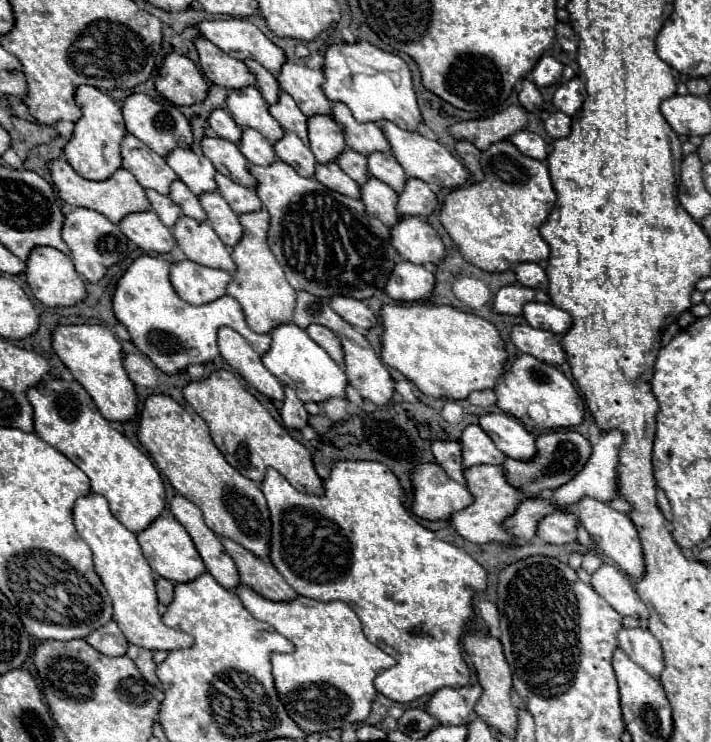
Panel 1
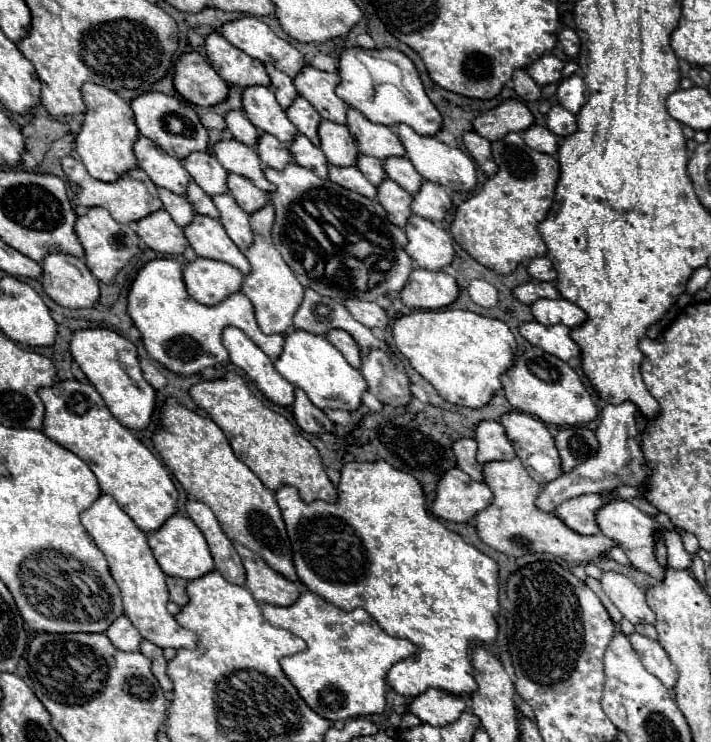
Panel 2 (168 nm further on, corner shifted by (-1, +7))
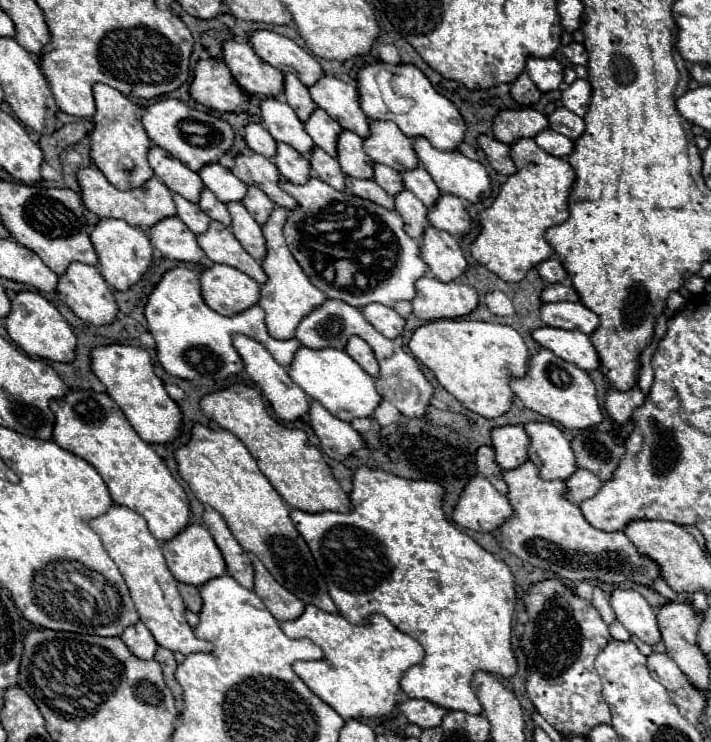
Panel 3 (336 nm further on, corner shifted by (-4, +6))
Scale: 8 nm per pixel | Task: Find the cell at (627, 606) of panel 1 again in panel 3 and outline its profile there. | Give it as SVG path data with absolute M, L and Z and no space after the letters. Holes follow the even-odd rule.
M614 589L610 605L616 613L616 619L630 631L630 635L640 637L648 645L656 645L662 641L656 623L656 611L638 591Z

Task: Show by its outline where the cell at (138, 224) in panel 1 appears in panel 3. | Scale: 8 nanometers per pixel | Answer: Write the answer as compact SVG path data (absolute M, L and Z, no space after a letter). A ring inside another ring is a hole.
M178 217L162 219L148 235L152 245L168 259L198 263L204 257L204 251L196 243L196 235Z

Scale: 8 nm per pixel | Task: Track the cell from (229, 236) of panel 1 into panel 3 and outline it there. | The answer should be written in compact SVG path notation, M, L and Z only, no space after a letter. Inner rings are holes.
M228 203L232 215L232 233L242 243L242 247L256 259L262 261L266 255L266 241L262 241L262 227L252 219L242 203Z

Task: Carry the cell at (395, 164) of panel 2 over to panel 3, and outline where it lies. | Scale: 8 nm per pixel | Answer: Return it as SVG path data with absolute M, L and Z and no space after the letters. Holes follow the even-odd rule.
M418 167L418 169L402 173L402 177L404 177L404 187L408 191L412 191L426 207L436 205L436 201L440 197L440 189L436 187L436 183L432 181L432 177L428 175L426 169Z

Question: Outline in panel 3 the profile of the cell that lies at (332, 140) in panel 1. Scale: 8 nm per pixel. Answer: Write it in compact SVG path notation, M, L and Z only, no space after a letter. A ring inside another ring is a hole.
M352 131L340 133L338 139L338 163L342 171L356 179L372 179L374 161L362 149L364 139Z

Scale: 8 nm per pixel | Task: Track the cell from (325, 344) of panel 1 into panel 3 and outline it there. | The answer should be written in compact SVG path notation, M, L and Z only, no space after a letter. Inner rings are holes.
M350 337L348 345L346 345L346 353L348 353L368 375L378 377L378 371L380 371L378 361L376 361L376 357L374 357L374 351L370 349L370 345L368 345L364 339L360 339L360 337Z

